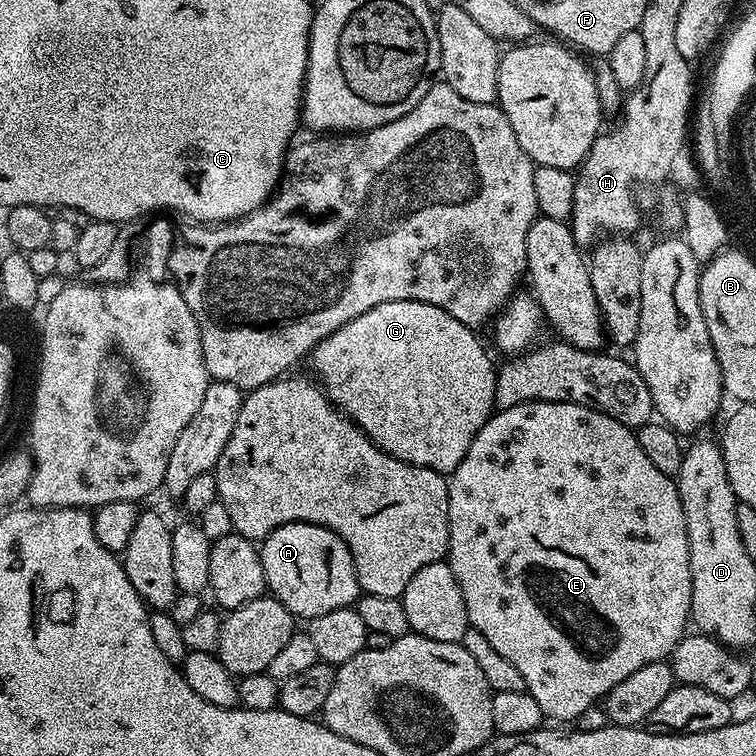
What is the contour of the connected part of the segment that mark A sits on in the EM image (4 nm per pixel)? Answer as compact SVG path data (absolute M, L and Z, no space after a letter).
M317 524L278 526L259 545L260 561L267 591L301 621L330 614L330 610L350 608L361 595L360 583L350 550L329 528Z

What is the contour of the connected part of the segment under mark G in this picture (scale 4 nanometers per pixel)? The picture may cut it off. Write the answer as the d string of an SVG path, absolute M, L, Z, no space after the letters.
M395 300L382 302L382 306L374 306L374 310L366 310L366 314L358 314L358 318L334 330L334 334L318 342L318 346L312 349L310 361L312 360L312 368L317 372L315 375L324 391L327 392L329 400L341 409L344 415L349 416L371 438L373 444L378 445L386 454L407 464L429 468L441 474L451 474L460 465L462 458L466 458L466 450L470 450L470 442L474 442L478 430L482 430L482 426L492 415L496 403L497 365L492 364L487 350L480 345L480 340L476 336L479 335L473 329L467 328L465 324L458 322L458 318L446 314L446 310L438 306L430 306L426 302L417 300Z

